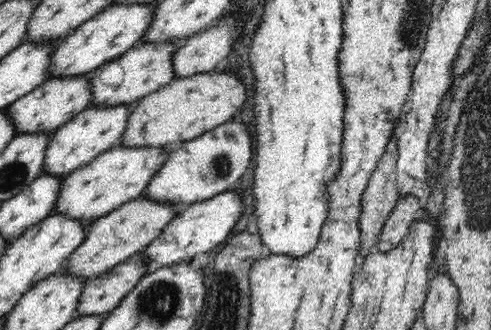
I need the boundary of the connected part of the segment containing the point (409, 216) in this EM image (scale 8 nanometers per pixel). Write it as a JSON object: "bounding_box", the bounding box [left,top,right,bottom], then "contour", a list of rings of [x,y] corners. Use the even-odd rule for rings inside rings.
{"bounding_box":[377,197,422,253],"contour":[[[416,197],[398,199],[398,203],[396,203],[394,208],[394,212],[388,222],[384,223],[380,241],[377,243],[380,253],[388,253],[388,251],[396,249],[406,239],[412,223],[416,222],[422,212]]]}

